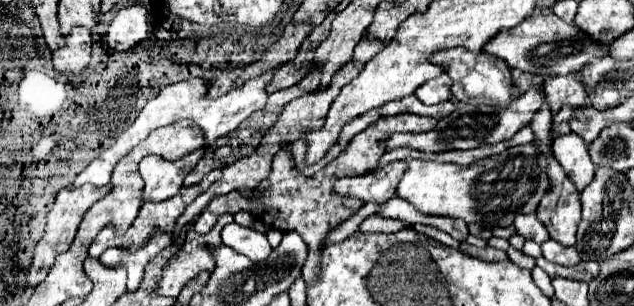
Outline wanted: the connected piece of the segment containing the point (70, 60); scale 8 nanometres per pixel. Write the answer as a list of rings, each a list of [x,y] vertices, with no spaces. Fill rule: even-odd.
[[[72,29],[72,33],[66,37],[66,47],[54,51],[52,63],[58,73],[64,75],[80,75],[82,69],[90,63],[90,51],[92,51],[92,37],[88,29]]]

